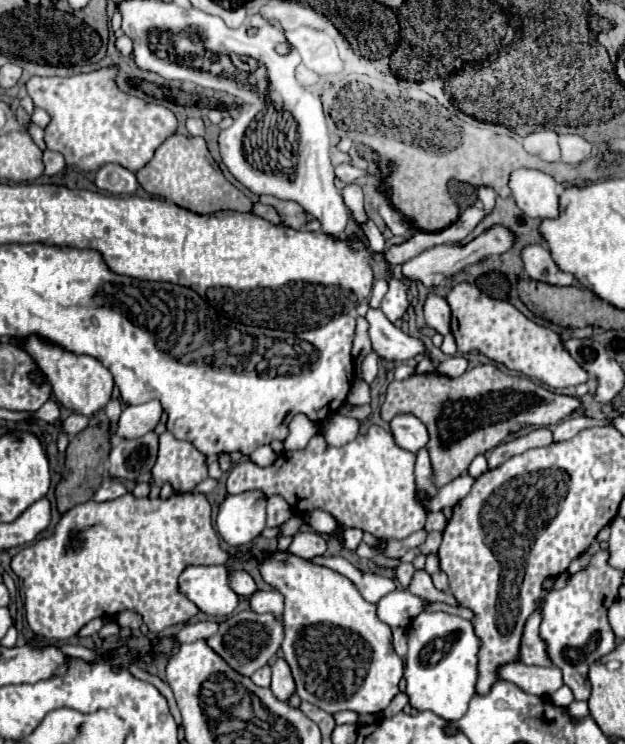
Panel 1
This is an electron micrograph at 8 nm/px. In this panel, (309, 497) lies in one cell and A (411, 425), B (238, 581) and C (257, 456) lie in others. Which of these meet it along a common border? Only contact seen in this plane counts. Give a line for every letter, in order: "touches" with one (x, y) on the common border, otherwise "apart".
A: touches (399, 445)
B: apart
C: touches (259, 465)

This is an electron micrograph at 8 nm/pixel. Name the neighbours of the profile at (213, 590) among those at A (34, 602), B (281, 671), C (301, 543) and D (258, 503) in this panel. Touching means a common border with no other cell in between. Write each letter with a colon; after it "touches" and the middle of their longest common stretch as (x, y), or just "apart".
A: touches (183, 570)
B: apart
C: apart
D: apart

